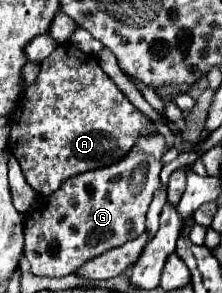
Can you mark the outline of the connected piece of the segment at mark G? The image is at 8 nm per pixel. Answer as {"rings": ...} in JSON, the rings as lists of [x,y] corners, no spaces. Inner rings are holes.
{"rings":[[[150,135],[116,165],[68,177],[58,191],[42,197],[42,205],[38,199],[24,219],[24,257],[30,261],[30,271],[34,275],[64,277],[74,273],[74,267],[80,267],[86,259],[140,237],[148,205],[160,185],[164,143],[162,135]],[[142,159],[148,161],[148,171]]]}

